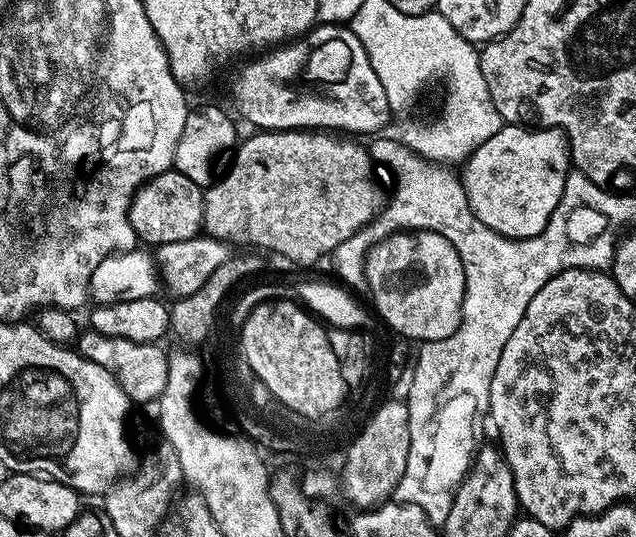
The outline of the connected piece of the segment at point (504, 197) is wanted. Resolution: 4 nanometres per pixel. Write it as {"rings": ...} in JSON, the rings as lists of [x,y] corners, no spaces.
{"rings":[[[505,126],[467,157],[461,168],[461,183],[467,195],[467,205],[478,220],[489,226],[489,230],[511,242],[526,242],[546,232],[553,210],[557,210],[563,200],[567,173],[572,168],[571,153],[562,128],[532,130],[527,126]]]}

